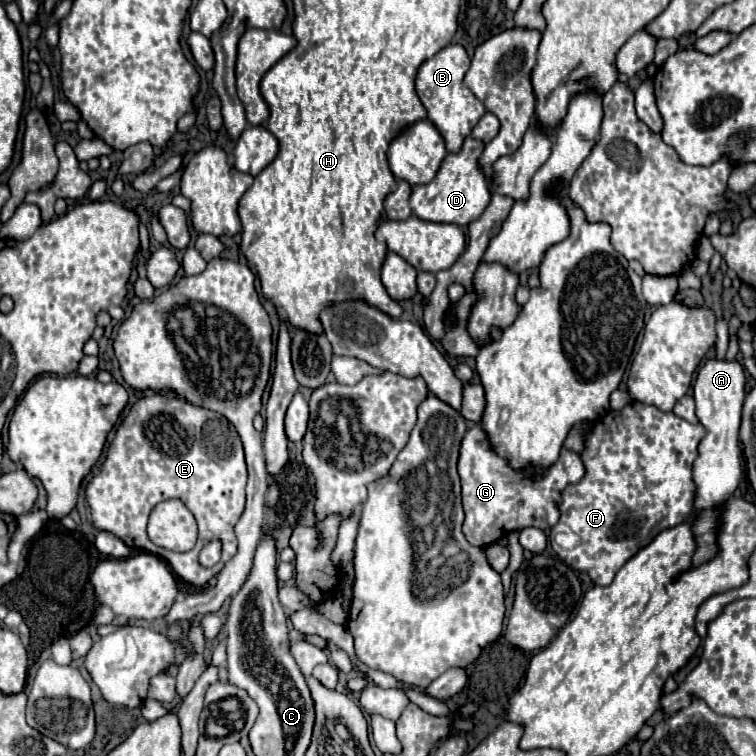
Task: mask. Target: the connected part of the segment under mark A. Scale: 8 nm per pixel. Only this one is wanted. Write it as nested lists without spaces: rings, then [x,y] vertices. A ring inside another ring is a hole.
[[[706,360],[696,376],[694,382],[694,400],[696,400],[696,416],[700,424],[706,428],[706,436],[700,440],[698,452],[700,456],[696,458],[694,464],[694,480],[696,480],[696,518],[692,532],[696,536],[698,550],[694,554],[694,564],[700,564],[704,560],[710,560],[716,554],[716,516],[718,516],[718,506],[724,504],[724,500],[738,488],[738,482],[742,478],[742,452],[740,452],[740,442],[738,442],[738,428],[740,428],[740,412],[742,412],[742,402],[744,402],[744,384],[746,384],[746,374],[744,368],[738,360]]]

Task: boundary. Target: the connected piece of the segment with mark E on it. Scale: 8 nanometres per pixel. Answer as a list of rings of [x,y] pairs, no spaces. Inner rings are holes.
[[[154,394],[154,396],[140,398],[130,408],[126,418],[122,420],[122,426],[116,430],[114,442],[110,444],[108,458],[104,462],[104,468],[100,470],[100,476],[94,476],[86,488],[86,500],[90,504],[92,520],[96,528],[112,532],[114,536],[122,538],[128,546],[148,550],[168,560],[174,572],[182,580],[194,586],[204,586],[238,552],[238,540],[234,534],[234,526],[244,512],[244,486],[246,486],[246,462],[244,462],[244,450],[242,450],[242,442],[240,442],[236,428],[218,412],[194,406],[186,402],[184,398],[170,398],[170,396]],[[164,498],[180,498],[198,522],[198,542],[188,552],[176,554],[148,540],[148,534],[146,534],[148,514]],[[212,538],[222,540],[222,558],[216,566],[204,568],[198,562],[198,552]]]

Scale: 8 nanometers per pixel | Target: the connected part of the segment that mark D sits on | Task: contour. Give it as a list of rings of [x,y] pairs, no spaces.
[[[466,138],[464,146],[458,154],[446,154],[434,180],[412,188],[412,196],[410,196],[412,214],[418,216],[420,220],[448,222],[448,224],[456,224],[456,226],[468,226],[470,222],[478,220],[482,216],[482,212],[486,210],[486,206],[490,204],[488,180],[478,164],[484,146],[486,144],[482,140]]]

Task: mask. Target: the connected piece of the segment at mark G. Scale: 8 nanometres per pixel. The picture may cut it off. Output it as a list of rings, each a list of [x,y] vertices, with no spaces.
[[[474,424],[462,438],[458,474],[462,482],[464,508],[462,532],[472,546],[486,548],[498,542],[508,532],[518,532],[528,526],[540,530],[552,528],[560,520],[558,504],[562,498],[562,490],[568,484],[576,484],[584,476],[584,464],[578,452],[562,448],[560,458],[552,466],[548,466],[540,478],[536,476],[536,468],[532,466],[524,470],[514,470],[508,460],[494,450],[484,428],[480,424]]]

